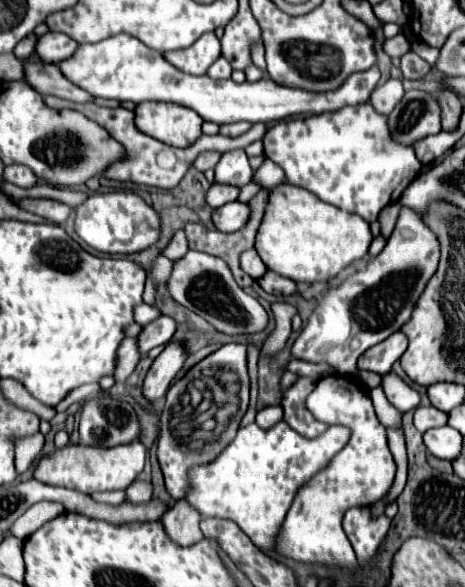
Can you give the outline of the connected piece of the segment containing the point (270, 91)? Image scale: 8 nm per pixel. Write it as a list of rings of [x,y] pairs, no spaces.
[[[119,33],[109,39],[103,39],[93,45],[79,45],[77,51],[59,63],[61,73],[75,85],[79,85],[83,91],[87,91],[93,97],[103,99],[117,99],[117,101],[165,101],[165,103],[177,103],[183,107],[193,109],[203,121],[213,121],[217,125],[223,123],[237,123],[237,121],[249,121],[249,123],[267,123],[267,121],[279,121],[291,115],[299,113],[323,113],[323,111],[337,111],[345,105],[359,105],[367,103],[369,95],[373,93],[377,81],[379,81],[379,69],[373,65],[371,69],[363,73],[353,73],[339,89],[327,91],[327,93],[309,93],[303,89],[291,89],[281,87],[271,79],[261,79],[255,83],[235,83],[233,79],[221,79],[215,81],[209,75],[187,75],[179,69],[175,69],[171,63],[165,61],[165,57],[143,45],[139,39]]]

